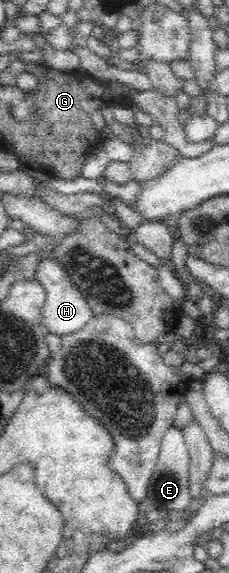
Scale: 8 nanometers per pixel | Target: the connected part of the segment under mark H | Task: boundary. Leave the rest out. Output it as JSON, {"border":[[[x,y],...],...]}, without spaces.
{"border":[[[48,257],[41,260],[34,280],[40,282],[42,288],[46,290],[46,301],[42,315],[44,326],[46,326],[46,330],[50,334],[60,336],[61,338],[74,335],[94,317],[90,304],[76,288],[72,280],[70,280],[70,276],[64,270],[64,266],[58,262],[58,259]]]}

